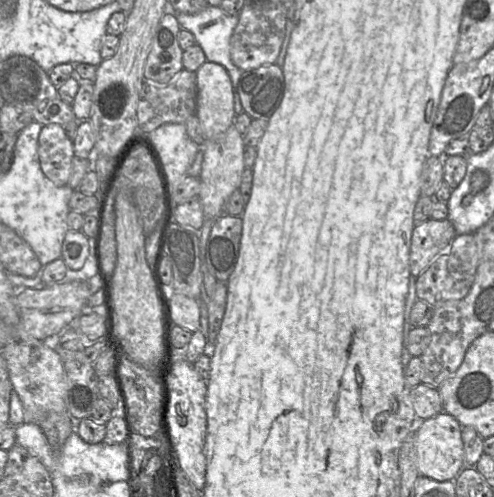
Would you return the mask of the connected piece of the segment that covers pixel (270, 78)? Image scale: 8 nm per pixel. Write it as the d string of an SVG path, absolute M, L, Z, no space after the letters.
M274 63L243 71L238 82L238 94L244 111L252 119L269 118L284 94L281 67Z

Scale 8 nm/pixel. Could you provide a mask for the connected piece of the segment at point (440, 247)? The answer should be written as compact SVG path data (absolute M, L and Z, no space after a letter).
M428 219L417 223L411 239L411 274L419 277L432 261L448 248L456 236L456 231L448 219Z

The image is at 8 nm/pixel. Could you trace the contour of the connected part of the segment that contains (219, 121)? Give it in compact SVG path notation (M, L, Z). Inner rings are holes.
M206 61L196 71L196 110L204 140L223 134L235 121L231 78L220 64Z

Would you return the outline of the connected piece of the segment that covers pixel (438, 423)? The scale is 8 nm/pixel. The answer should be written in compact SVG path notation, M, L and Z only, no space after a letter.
M441 412L416 424L413 445L416 466L420 475L437 481L455 480L466 467L462 429L460 422L446 412Z

